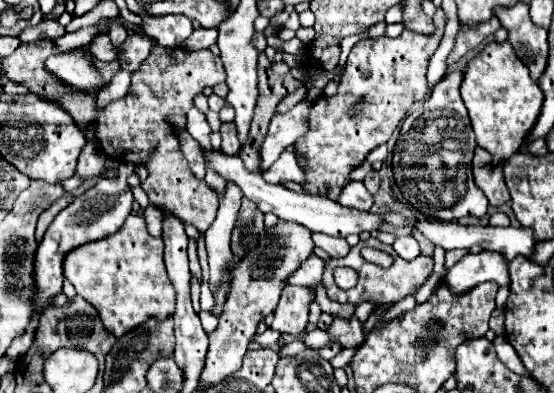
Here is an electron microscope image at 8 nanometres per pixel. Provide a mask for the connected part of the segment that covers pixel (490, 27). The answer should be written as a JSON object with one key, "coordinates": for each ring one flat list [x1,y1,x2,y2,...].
{"coordinates":[[496,16,490,18,488,22,476,24,474,28,462,28,462,24,460,24,460,30,454,40,454,48,446,58,446,60,450,60,450,66,456,64,468,50,474,50,476,46,480,46,486,40,486,36,494,34,498,28,500,28,500,22]]}

